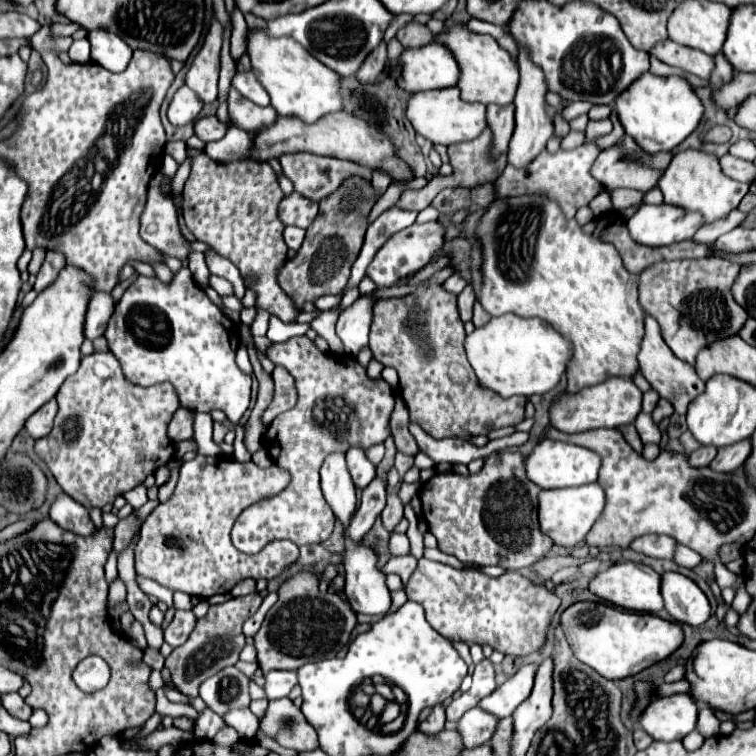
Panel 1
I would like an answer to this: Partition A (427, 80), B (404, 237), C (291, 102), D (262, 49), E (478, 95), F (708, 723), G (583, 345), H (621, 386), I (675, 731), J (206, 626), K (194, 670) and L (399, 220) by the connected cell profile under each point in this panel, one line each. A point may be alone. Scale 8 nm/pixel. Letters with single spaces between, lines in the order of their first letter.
A
B
C D
E
F
G
H
I
J K
L

